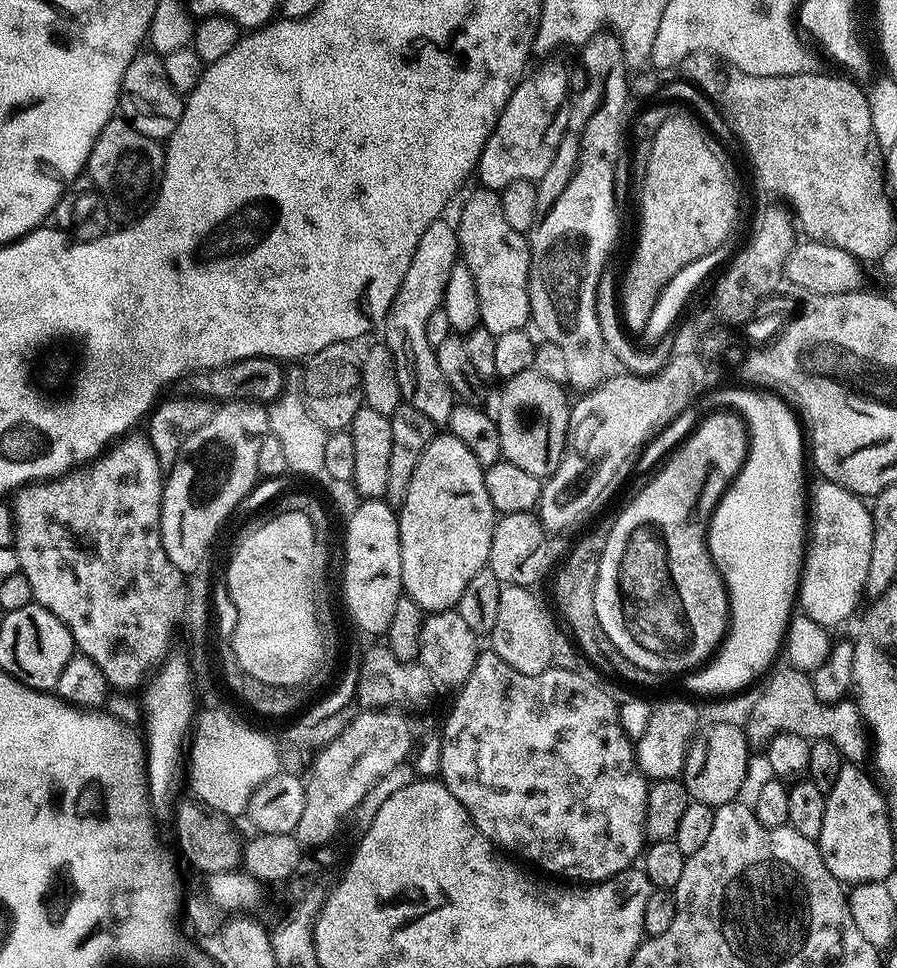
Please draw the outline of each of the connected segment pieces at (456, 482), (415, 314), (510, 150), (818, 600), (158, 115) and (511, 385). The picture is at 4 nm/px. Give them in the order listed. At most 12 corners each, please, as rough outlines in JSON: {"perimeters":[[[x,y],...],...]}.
{"perimeters":[[[433,436],[398,509],[404,592],[455,609],[498,514],[484,470]],[[422,234],[382,325],[403,403],[447,425],[456,393],[426,336],[461,255]],[[546,64],[510,94],[479,183],[546,176],[568,130],[568,72]],[[821,479],[798,608],[848,620],[870,570],[872,513]],[[137,54],[126,66],[119,111],[157,142],[184,113],[163,59]],[[535,370],[503,381],[502,457],[541,478],[560,465],[570,399]]]}

